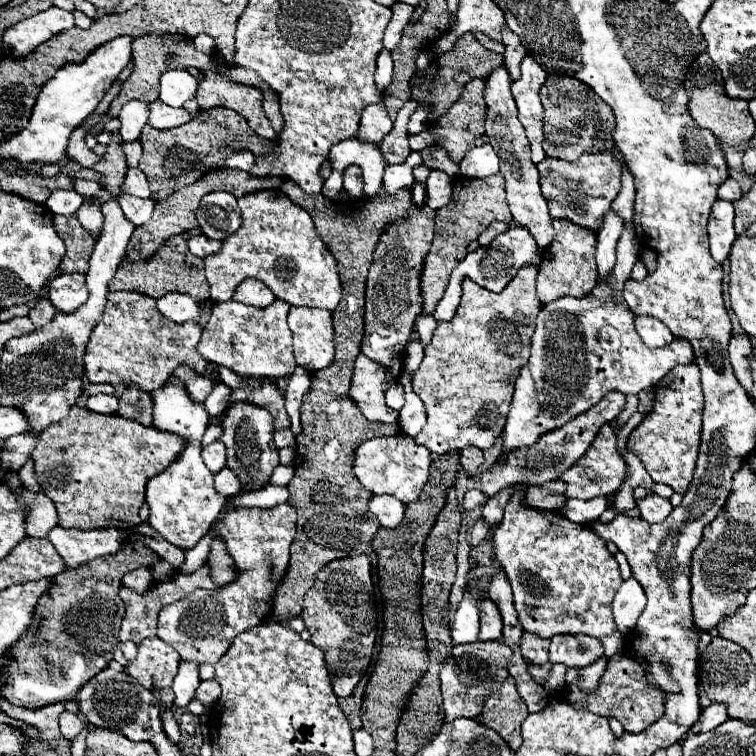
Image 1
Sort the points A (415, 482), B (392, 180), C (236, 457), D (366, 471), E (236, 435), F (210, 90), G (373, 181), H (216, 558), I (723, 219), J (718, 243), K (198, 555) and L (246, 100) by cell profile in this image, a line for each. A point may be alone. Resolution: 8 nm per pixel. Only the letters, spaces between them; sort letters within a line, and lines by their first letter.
A D
B
C E
F L
G
H
I J
K

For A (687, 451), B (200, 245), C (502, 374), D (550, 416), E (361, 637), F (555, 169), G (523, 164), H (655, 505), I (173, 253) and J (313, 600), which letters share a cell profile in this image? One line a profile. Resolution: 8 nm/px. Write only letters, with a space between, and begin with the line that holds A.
A
B
C
D
E J
F
G
H
I

